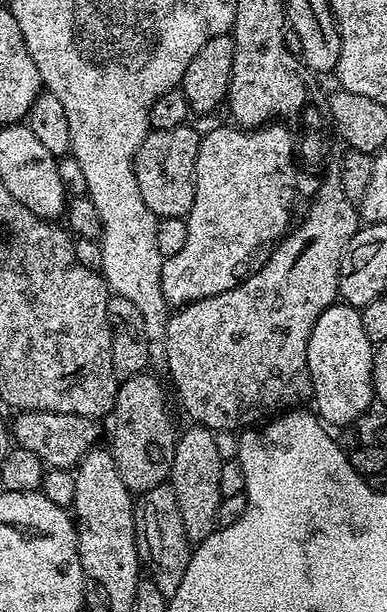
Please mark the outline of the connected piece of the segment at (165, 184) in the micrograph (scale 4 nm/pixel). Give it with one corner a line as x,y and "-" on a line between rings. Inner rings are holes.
182,124
173,130
160,128
148,132
145,142
135,155
135,173
137,187
141,190
141,198
145,198
145,206
156,218
186,217
193,206
195,197
195,167
197,166
197,150
201,136
191,126

